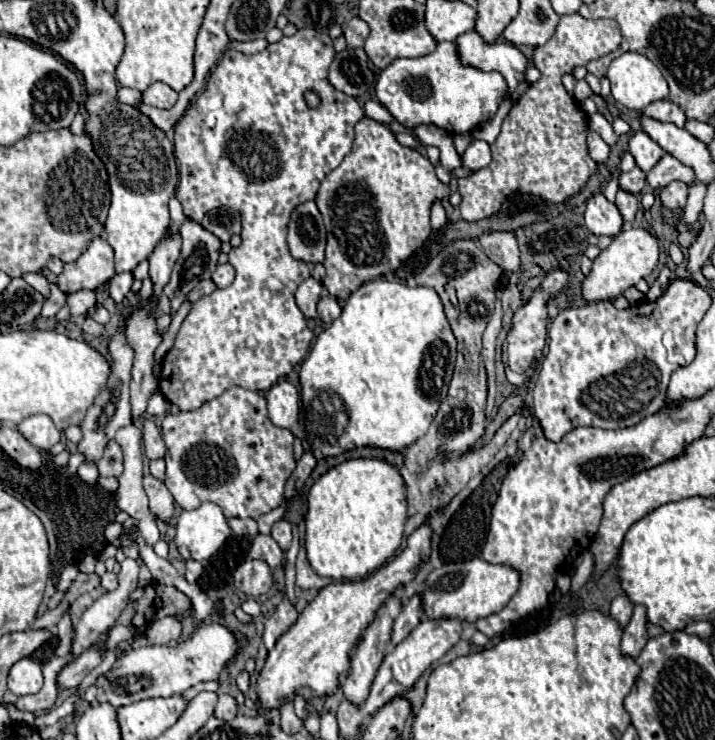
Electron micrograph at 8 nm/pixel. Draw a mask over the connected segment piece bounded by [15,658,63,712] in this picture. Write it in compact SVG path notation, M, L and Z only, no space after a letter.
M53 658L51 662L43 664L45 670L45 684L37 694L31 696L19 696L19 700L15 702L15 706L19 710L27 710L27 712L37 712L37 710L51 710L55 700L57 700L57 682L55 682L55 672L61 668L63 658Z

